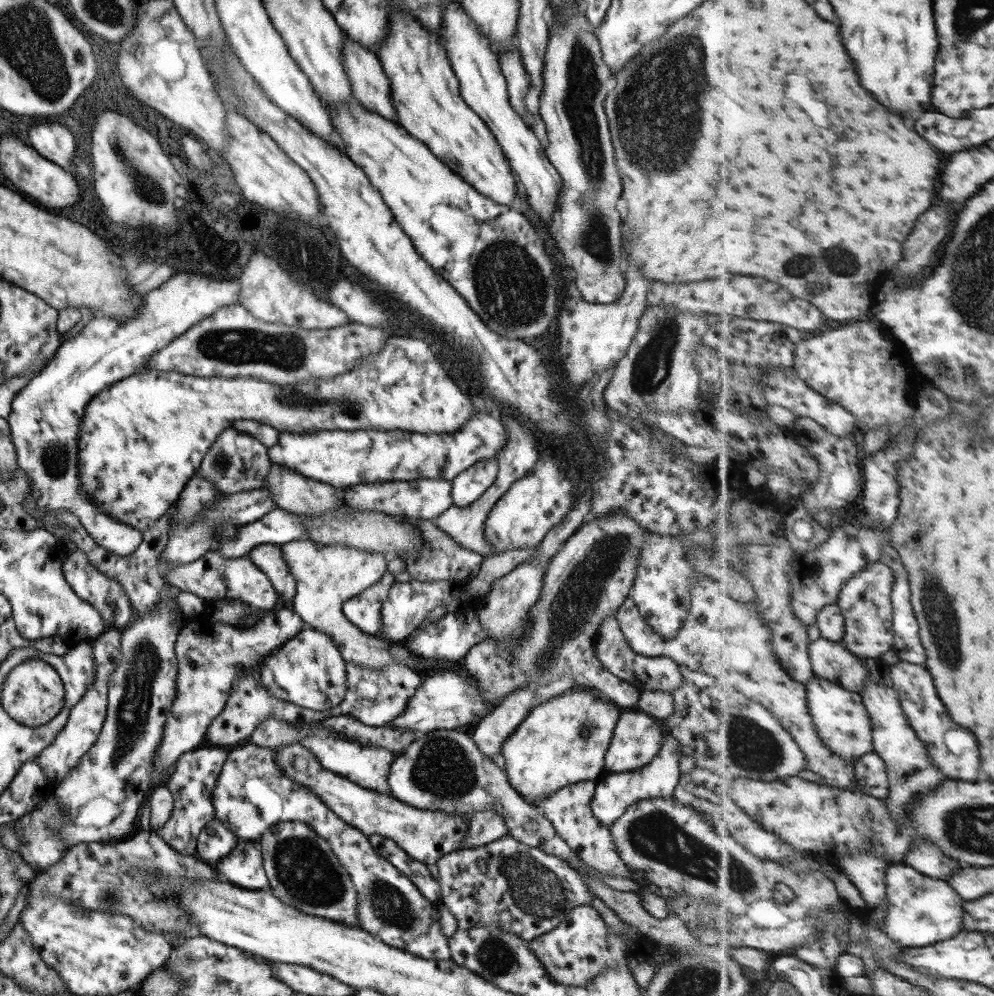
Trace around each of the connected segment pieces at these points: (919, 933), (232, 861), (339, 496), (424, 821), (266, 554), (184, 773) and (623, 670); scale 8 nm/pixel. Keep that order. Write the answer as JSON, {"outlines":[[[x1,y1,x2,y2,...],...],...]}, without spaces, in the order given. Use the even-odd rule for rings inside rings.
{"outlines":[[[906,863,892,864,887,876,891,912,886,925,880,927,903,947,922,948,951,940,964,931,964,898,950,881,925,875]],[[239,839,228,856,218,860,214,868,222,879,245,889,269,890,269,880,263,867,263,854,257,842]],[[271,463,263,490,270,494,280,508,294,514,322,514,345,504,342,490,278,464]],[[290,744,276,749,276,763,288,777,316,793,340,819,360,829,367,837,376,833,396,841,400,848,422,863,435,864,445,854,462,849,462,842,466,840,470,815,414,808,393,795,362,788,346,777,324,768,316,760,316,756,302,744]],[[263,544,254,547,248,554,249,560,270,579,281,603,290,602,295,595,295,580,284,559,282,548,277,544]],[[207,745,185,752,175,762,174,772,165,785,172,792,173,809,168,821,156,831,166,844,183,855,196,854,198,835,202,832,202,828,216,816,213,792,228,754,229,752,221,747]],[[614,616,604,617,602,626,598,627,598,634,594,641,594,654,598,656,598,660,602,662,606,670,629,682,639,691,662,691,672,694,684,680,680,665,672,658,660,655,657,657,642,656,632,650]]]}

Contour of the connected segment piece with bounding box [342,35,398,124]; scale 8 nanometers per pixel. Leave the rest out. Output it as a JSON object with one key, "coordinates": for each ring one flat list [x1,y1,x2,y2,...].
{"coordinates":[[345,35,342,40,342,61,344,61,344,69,346,69,348,79,351,81,353,98,367,110,398,124,398,111,396,111,392,97,390,97,390,80,384,73,377,54]]}

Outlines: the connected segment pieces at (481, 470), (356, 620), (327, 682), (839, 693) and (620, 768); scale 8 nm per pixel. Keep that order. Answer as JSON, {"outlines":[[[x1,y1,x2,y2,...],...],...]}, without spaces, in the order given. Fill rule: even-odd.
{"outlines":[[[496,459,484,460,456,475,451,481,453,504,467,507,478,501,495,482,498,469]],[[387,570,376,584,366,588,350,600,344,601,344,616,367,635,382,634,383,614,380,614,380,611,394,582,396,582,395,577]],[[305,627,264,658,257,675,262,685,279,700,324,711,336,707,346,693,346,661,334,639,322,631]],[[818,676,807,684,807,689,816,727,820,729,820,735,830,745,830,749,854,762,876,750,875,727,862,693]],[[637,709,623,710,620,720,616,722,612,740,605,756,605,773,628,772,642,768,650,762,663,745,664,725,661,720]]]}

